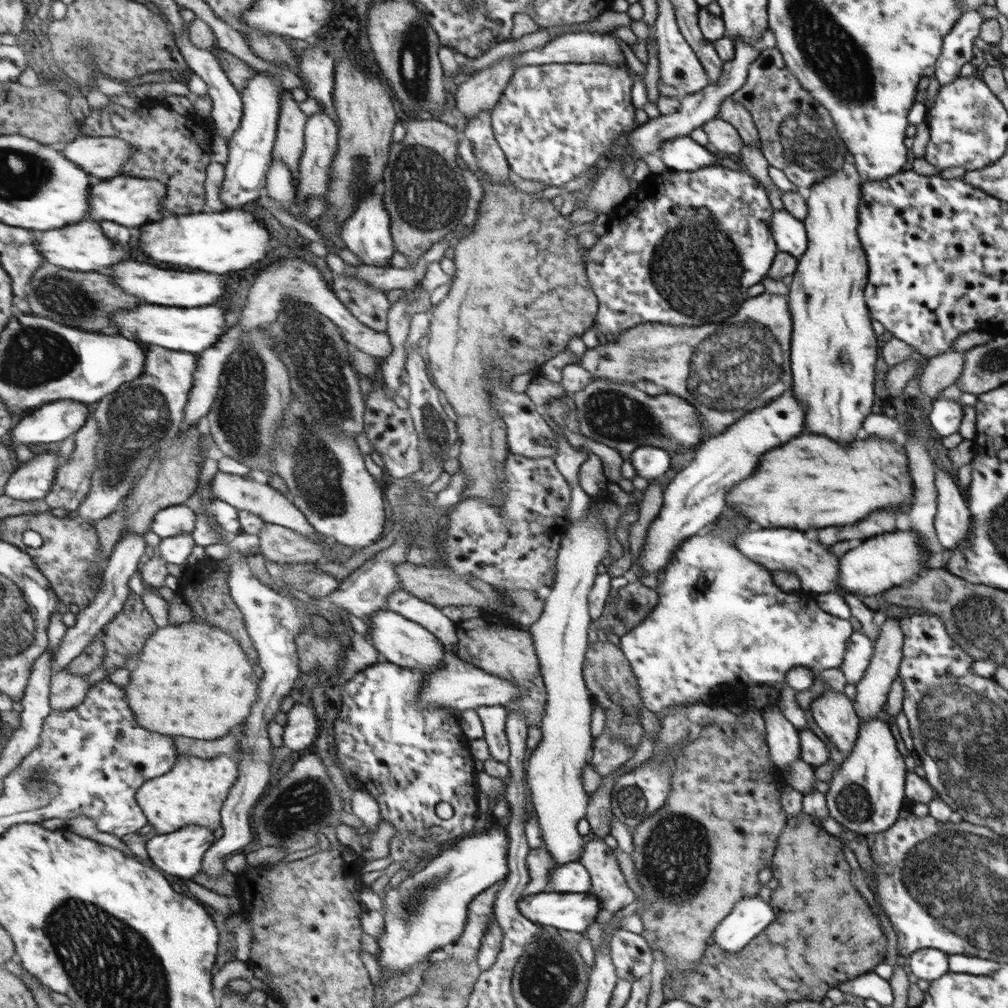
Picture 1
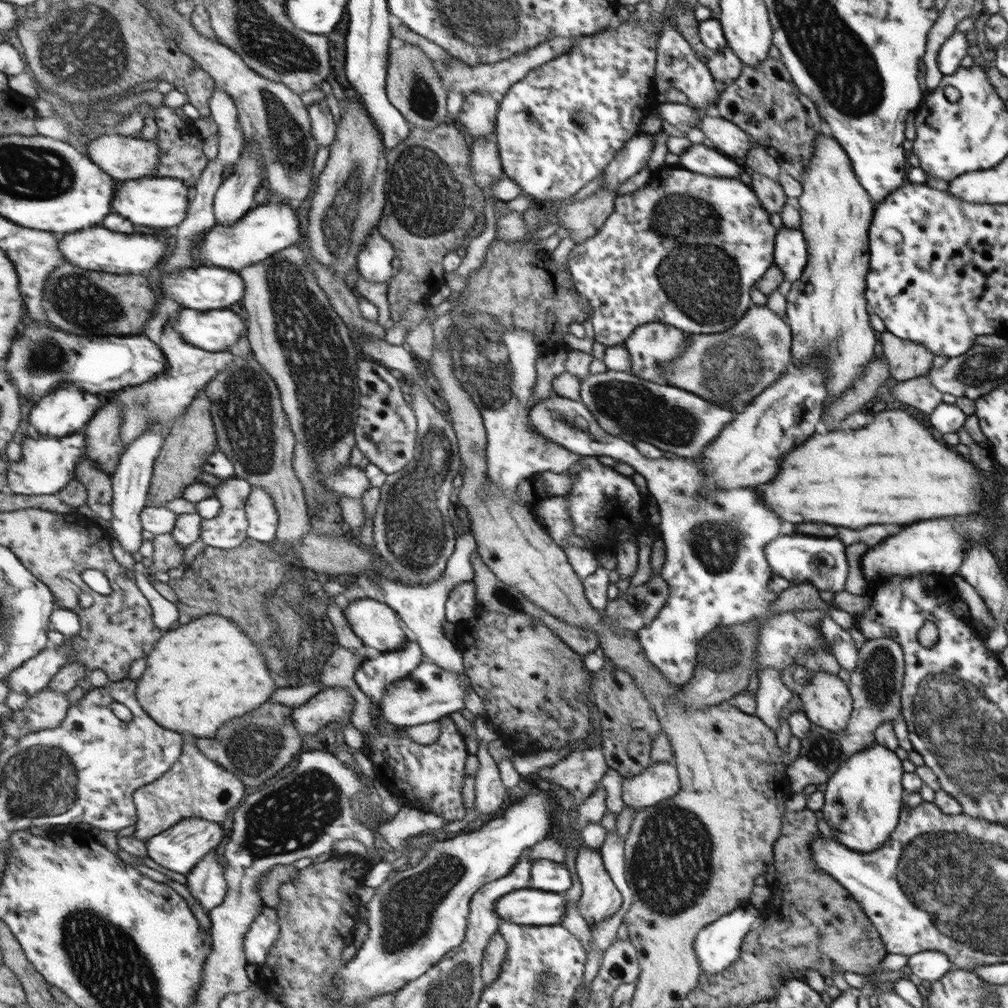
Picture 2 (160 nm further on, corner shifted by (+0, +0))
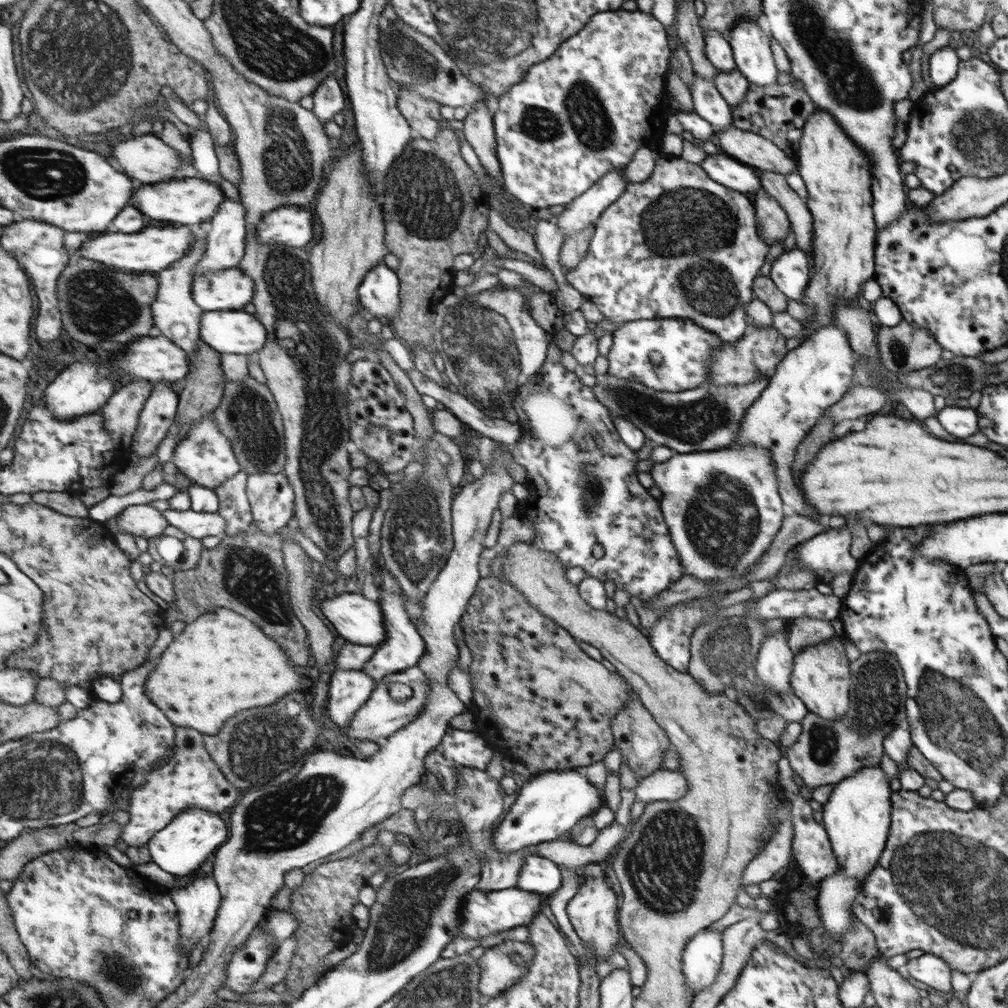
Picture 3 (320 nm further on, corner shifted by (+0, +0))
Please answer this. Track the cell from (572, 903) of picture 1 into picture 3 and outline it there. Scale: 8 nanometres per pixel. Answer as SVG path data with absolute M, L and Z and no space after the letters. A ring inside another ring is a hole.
M516 887L497 891L474 889L465 899L465 908L461 912L462 921L465 923L460 927L459 936L470 940L480 940L483 936L503 932L516 926L529 926L540 913L539 906L541 906L538 893L526 892Z

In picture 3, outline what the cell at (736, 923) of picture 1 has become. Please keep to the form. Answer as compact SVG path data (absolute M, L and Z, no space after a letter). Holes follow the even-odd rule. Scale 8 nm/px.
M703 929L689 940L684 950L684 973L693 996L708 988L718 976L722 959L723 930Z

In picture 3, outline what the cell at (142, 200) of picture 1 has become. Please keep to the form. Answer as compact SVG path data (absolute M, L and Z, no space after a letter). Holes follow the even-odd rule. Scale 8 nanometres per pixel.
M202 178L165 180L156 184L139 183L134 204L154 220L168 220L176 225L196 226L213 220L225 204L226 194L222 187Z

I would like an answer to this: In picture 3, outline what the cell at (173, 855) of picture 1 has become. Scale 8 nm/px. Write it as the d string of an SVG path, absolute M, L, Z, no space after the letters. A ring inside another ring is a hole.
M190 809L184 812L170 823L170 827L160 832L150 843L149 848L153 860L166 872L179 877L186 877L200 873L200 864L204 864L212 854L226 845L230 839L230 832L226 820L222 820L220 814L202 810Z

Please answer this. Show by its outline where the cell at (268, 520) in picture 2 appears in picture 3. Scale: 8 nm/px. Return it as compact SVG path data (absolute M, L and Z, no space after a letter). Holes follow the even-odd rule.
M287 471L272 474L260 472L251 474L248 483L248 494L253 506L255 522L265 533L274 535L280 533L284 526L290 526L297 510L297 492L289 479Z

